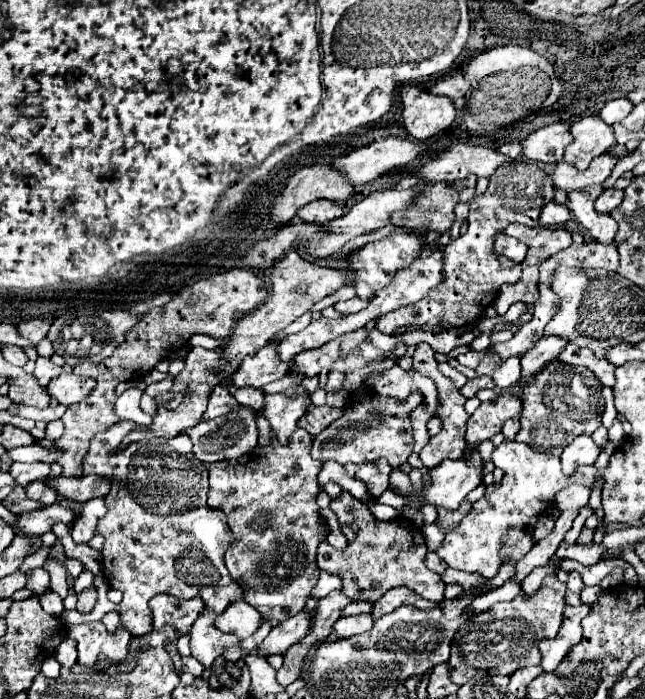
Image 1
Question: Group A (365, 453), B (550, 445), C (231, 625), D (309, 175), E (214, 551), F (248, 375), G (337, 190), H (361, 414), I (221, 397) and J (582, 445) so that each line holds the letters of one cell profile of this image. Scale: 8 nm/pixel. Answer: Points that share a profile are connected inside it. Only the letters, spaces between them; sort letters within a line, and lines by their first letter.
A H
B
C
D G
E
F
I
J

